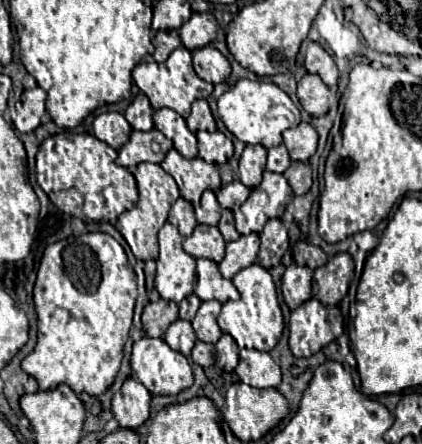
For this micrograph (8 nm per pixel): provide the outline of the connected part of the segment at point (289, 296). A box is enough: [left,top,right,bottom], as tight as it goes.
[281,263,313,309]

